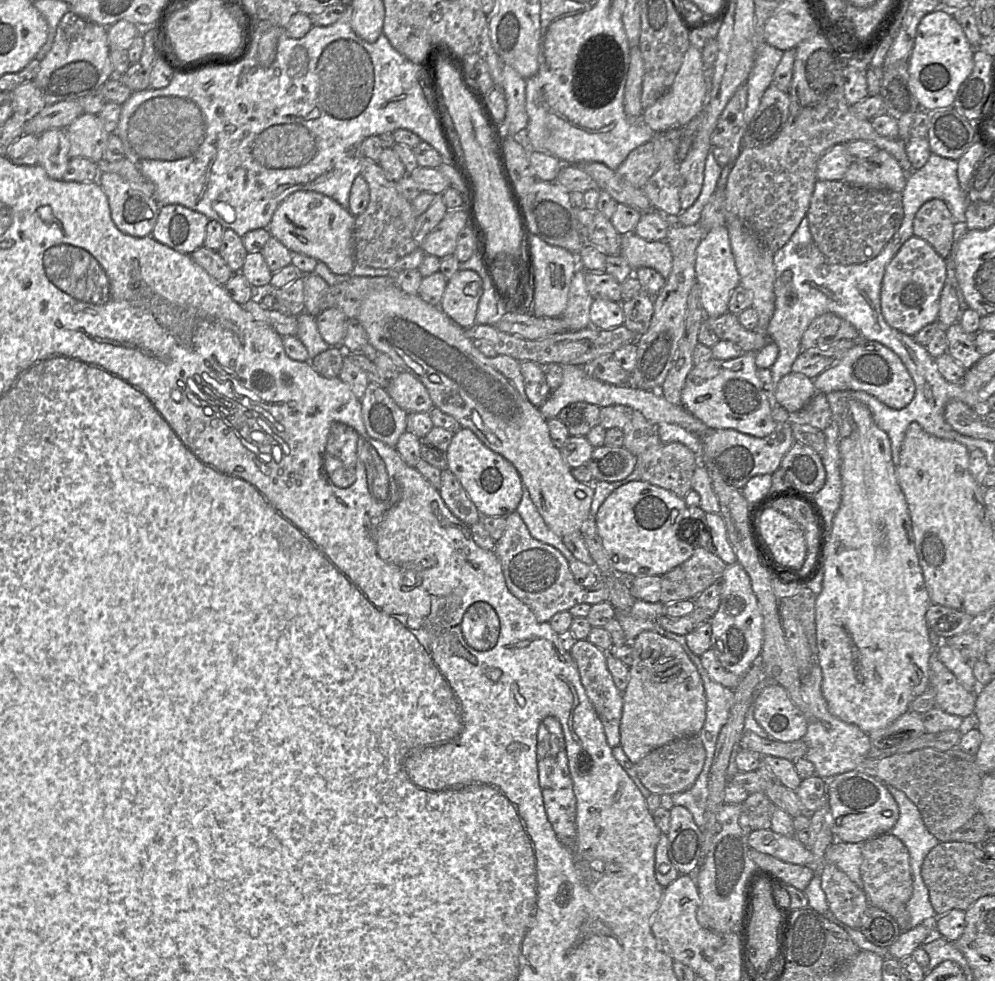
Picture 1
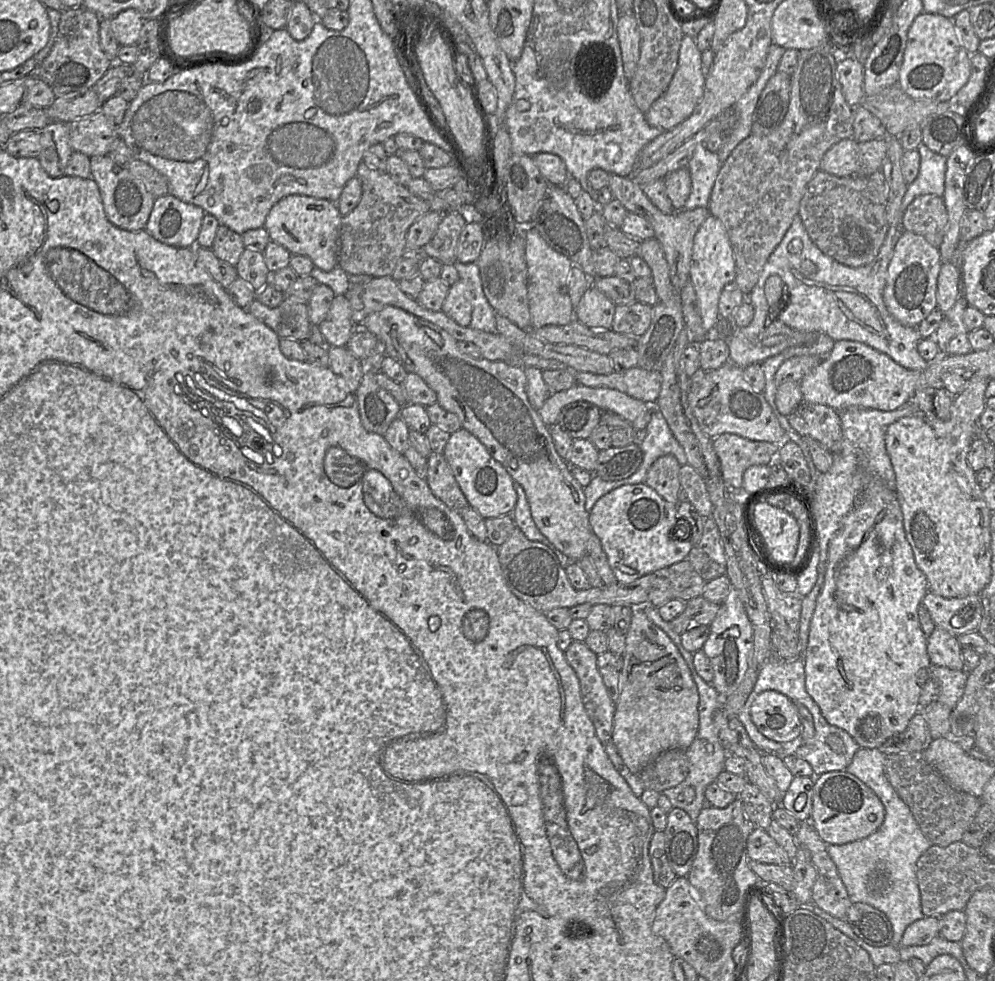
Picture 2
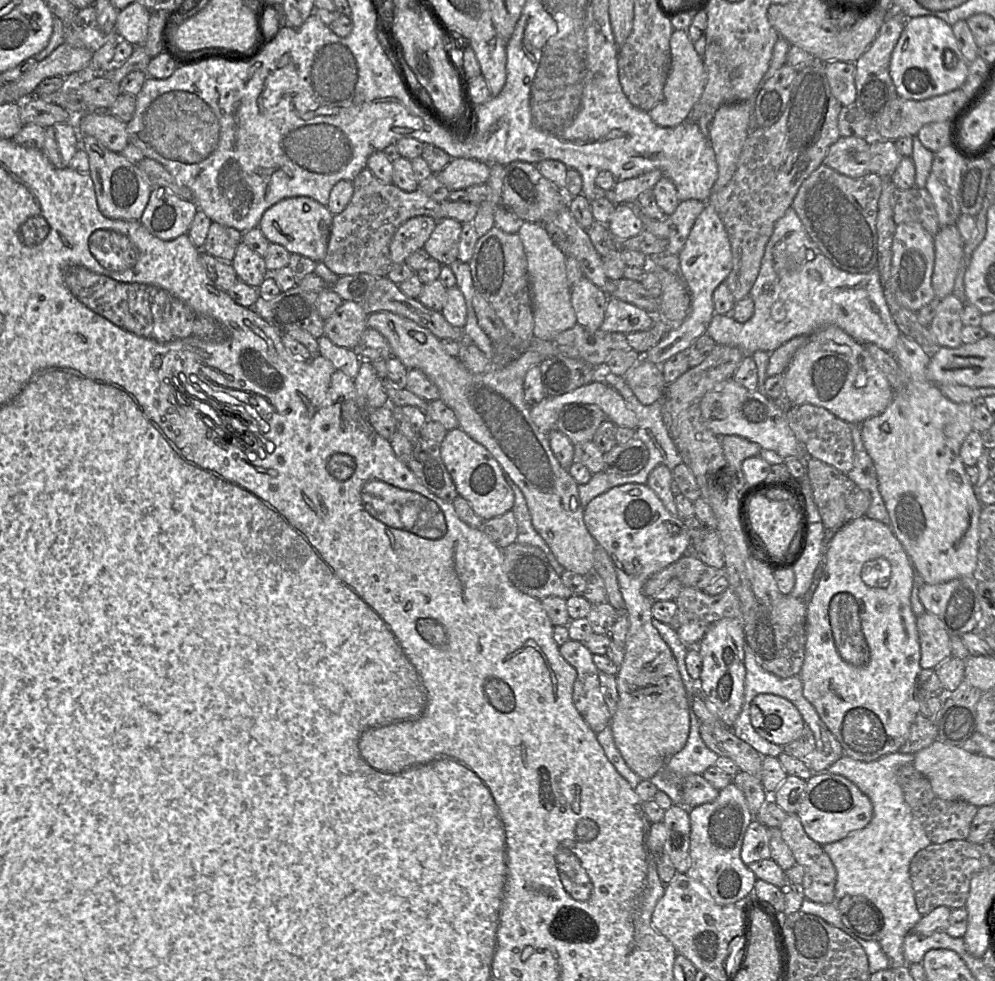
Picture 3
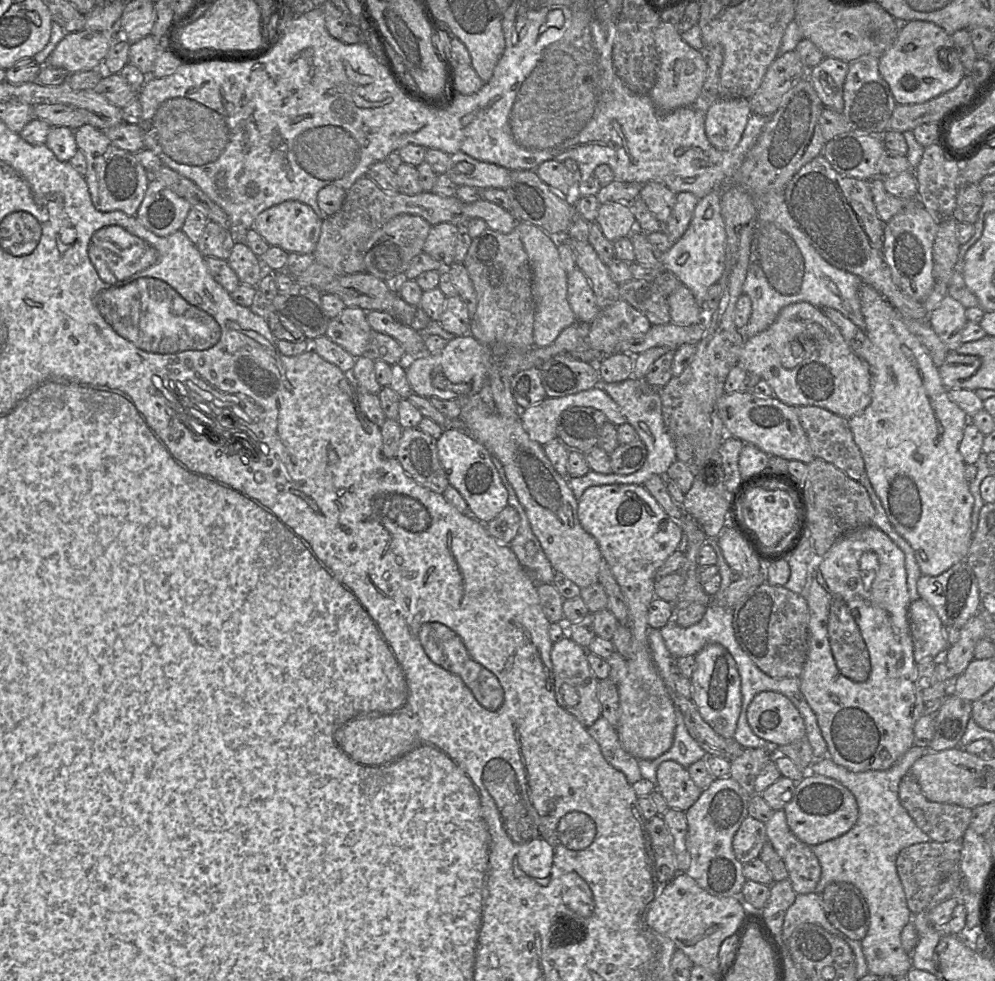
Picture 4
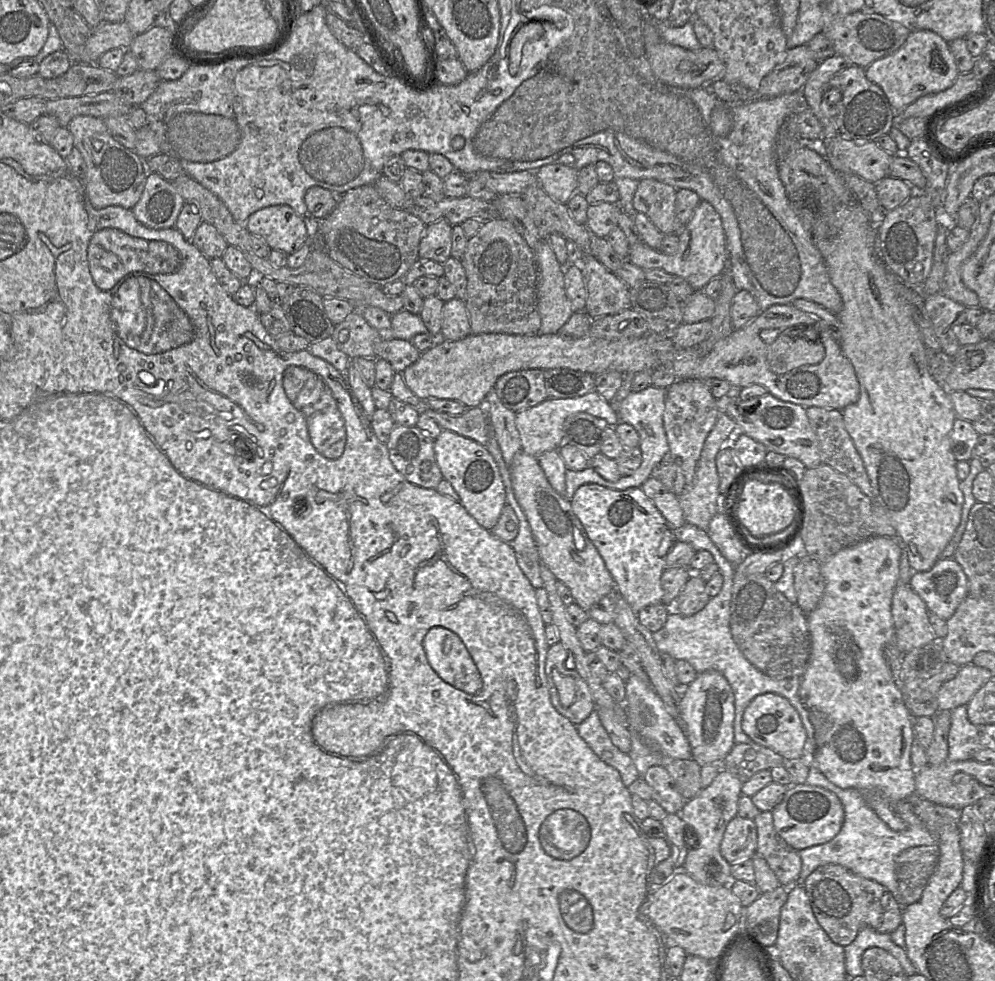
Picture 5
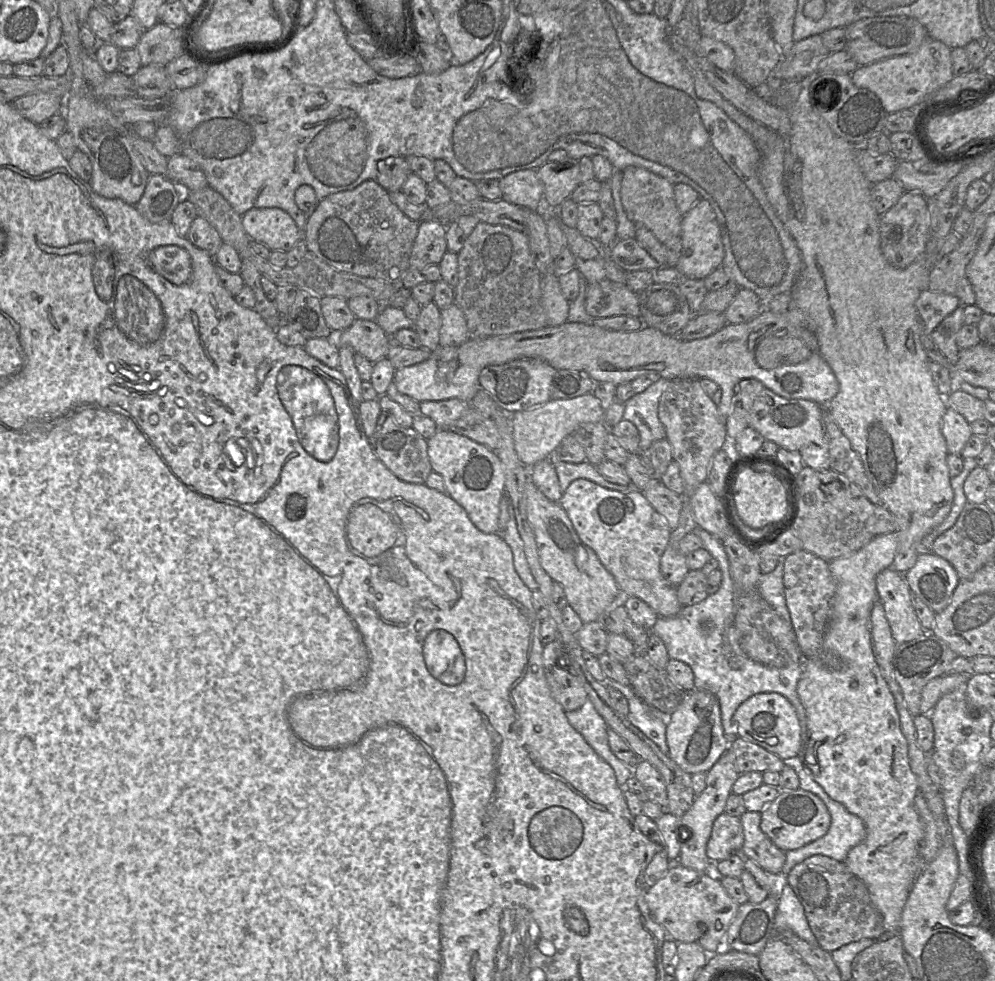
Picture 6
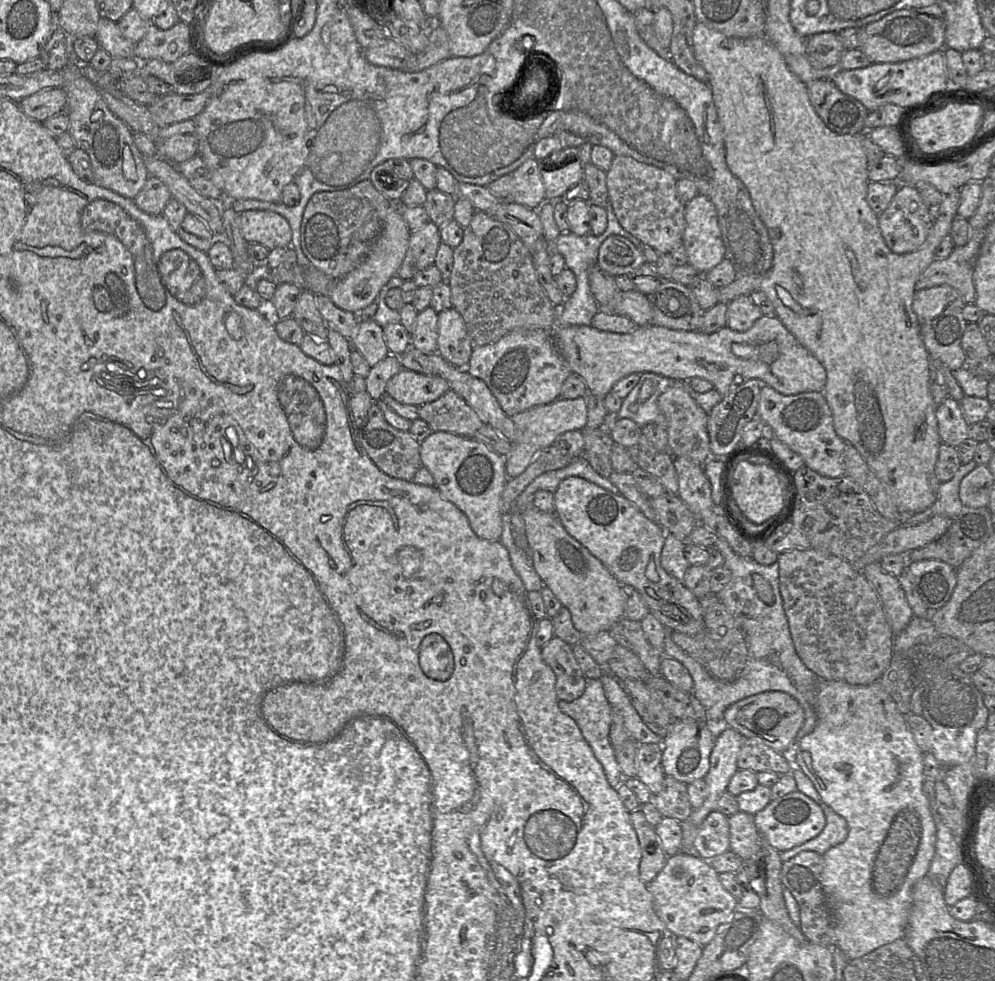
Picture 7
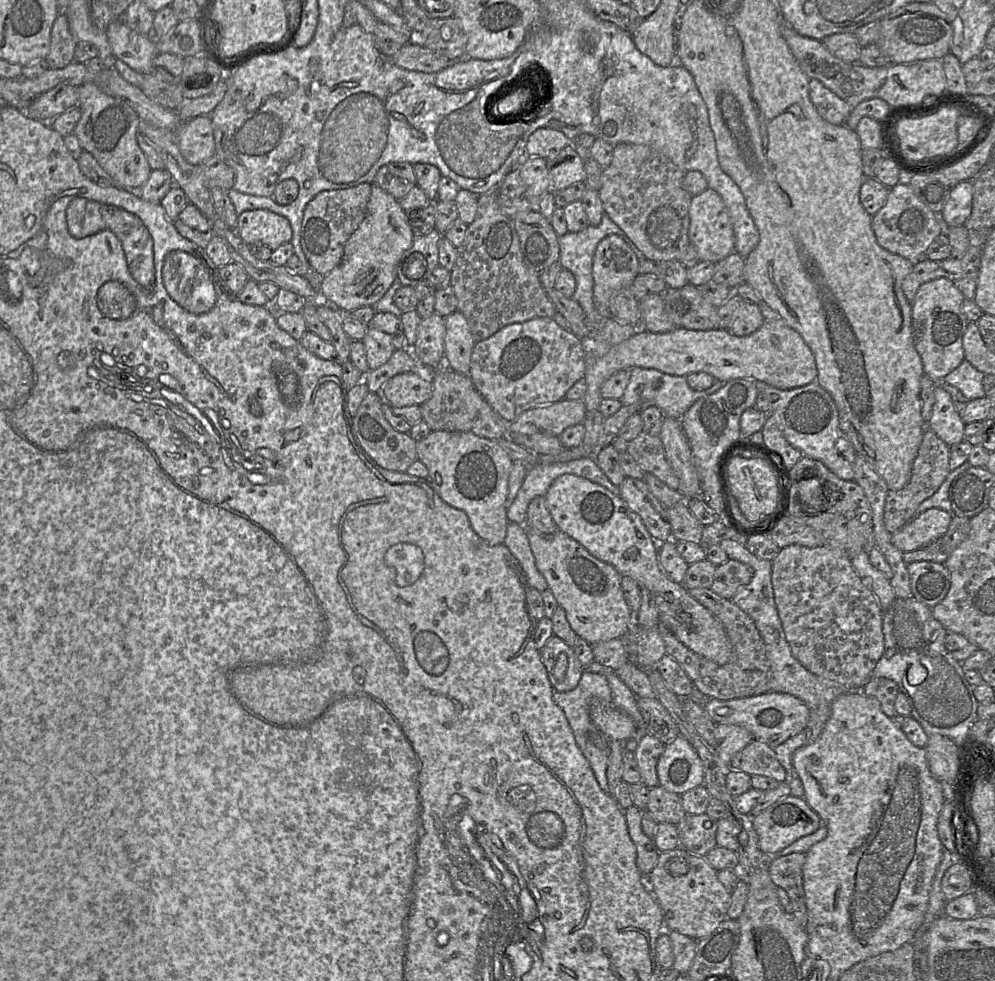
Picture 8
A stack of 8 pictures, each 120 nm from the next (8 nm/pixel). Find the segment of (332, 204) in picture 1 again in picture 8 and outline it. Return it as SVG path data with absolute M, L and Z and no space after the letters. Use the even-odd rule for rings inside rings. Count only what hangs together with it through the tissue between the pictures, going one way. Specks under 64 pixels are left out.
M246 210L238 215L234 229L247 244L262 244L272 251L292 238L289 220L270 210Z

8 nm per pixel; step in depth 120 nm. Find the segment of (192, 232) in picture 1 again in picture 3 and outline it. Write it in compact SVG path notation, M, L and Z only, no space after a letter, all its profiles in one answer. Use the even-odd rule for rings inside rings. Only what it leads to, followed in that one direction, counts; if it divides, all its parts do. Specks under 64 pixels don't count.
M152 187L139 221L154 236L173 240L187 234L197 211L193 200L184 200L163 187Z

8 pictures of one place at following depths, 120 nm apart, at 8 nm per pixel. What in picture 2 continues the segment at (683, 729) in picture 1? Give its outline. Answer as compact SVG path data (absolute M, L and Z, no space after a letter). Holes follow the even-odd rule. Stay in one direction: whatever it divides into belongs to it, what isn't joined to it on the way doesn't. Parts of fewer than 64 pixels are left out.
M632 607L622 660L621 689L616 702L611 741L629 771L638 775L661 753L671 749L686 750L689 747L699 727L699 694L689 667L677 646L647 618L642 607Z

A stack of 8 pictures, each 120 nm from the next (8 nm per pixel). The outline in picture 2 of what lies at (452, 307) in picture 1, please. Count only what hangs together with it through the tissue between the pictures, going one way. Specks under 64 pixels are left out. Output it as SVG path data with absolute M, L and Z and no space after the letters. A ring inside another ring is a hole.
M459 279L449 288L442 311L462 327L471 323L474 289L468 280Z

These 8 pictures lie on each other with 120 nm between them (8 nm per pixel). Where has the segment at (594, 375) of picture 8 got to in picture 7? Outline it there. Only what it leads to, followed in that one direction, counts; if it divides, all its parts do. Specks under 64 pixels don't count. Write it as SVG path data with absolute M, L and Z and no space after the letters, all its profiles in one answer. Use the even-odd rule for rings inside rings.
M775 314L762 315L750 329L743 332L724 326L716 332L706 334L701 331L672 330L652 324L637 326L626 334L601 331L591 325L555 325L550 329L554 344L571 371L585 381L588 393L603 399L616 382L632 373L651 372L687 381L693 377L703 378L714 385L722 398L728 394L731 383L737 379L759 379L783 395L823 392L827 379L823 365L797 341Z

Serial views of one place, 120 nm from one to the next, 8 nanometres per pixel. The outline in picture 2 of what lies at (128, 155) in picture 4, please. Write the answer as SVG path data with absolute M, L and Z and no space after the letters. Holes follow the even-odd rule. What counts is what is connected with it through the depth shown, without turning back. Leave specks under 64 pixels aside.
M108 155L90 157L91 178L96 182L107 219L116 227L139 231L146 227L153 209L154 197L141 180L122 165L116 164Z

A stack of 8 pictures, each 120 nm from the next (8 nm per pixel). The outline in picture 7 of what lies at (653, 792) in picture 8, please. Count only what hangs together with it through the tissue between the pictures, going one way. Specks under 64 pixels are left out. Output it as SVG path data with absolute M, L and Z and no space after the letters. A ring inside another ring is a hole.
M664 776L662 789L652 795L652 802L663 817L683 822L690 816L693 808L688 798L687 786L671 776Z

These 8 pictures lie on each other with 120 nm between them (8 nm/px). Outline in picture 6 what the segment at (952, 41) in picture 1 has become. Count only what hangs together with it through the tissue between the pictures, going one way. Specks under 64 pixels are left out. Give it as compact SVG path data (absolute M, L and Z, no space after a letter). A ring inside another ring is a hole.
M928 37L914 52L858 66L850 76L855 86L873 92L880 99L888 114L914 108L920 102L925 101L928 95L954 78L951 48L941 41Z

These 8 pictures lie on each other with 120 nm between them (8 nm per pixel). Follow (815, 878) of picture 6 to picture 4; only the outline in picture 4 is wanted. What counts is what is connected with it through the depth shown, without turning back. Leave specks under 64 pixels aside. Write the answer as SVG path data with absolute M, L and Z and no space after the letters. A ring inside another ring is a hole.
M834 882L824 888L821 897L828 921L847 938L862 941L870 916L861 892L850 883Z

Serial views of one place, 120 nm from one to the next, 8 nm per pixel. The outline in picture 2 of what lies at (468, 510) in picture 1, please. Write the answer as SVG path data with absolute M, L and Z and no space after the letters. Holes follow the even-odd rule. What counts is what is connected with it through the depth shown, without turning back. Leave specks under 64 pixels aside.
M432 451L427 458L425 480L432 493L450 509L460 514L469 505L442 453Z

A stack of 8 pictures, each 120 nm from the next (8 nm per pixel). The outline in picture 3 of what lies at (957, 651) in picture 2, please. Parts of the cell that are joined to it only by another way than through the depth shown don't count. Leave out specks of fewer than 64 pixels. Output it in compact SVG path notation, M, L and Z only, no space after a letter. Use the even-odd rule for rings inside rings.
M924 612L916 617L921 648L920 666L923 671L933 670L952 657L950 635L937 616Z

